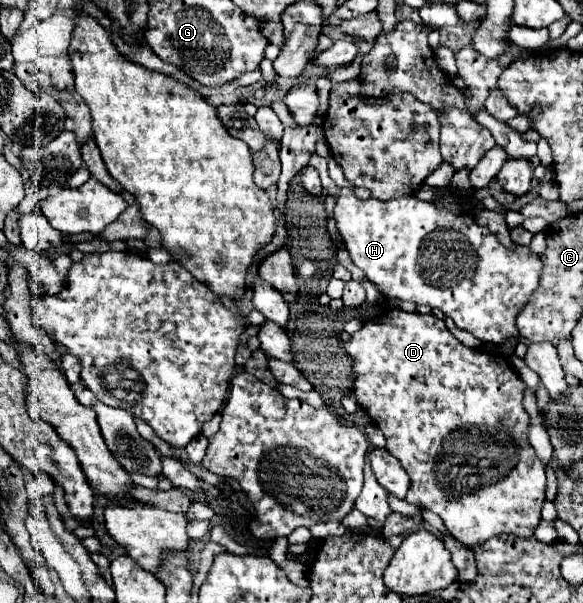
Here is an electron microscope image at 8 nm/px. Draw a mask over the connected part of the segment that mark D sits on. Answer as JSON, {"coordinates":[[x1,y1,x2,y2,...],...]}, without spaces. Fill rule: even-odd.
{"coordinates":[[388,309,374,323,368,321,350,341,342,343,352,359,352,393,386,437,386,451,398,457,410,477,406,501,434,511,450,535,466,547,500,533,532,537,544,505,544,465,528,443,530,417,522,409,524,385,508,357,462,345,434,315]]}

